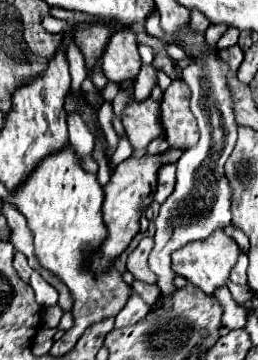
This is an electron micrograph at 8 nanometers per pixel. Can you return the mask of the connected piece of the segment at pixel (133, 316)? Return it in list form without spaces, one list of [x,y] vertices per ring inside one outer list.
[[[132,290],[130,298],[126,302],[126,306],[120,310],[120,314],[116,316],[116,328],[124,328],[130,324],[136,324],[138,320],[142,320],[146,314],[150,312],[150,306]]]

